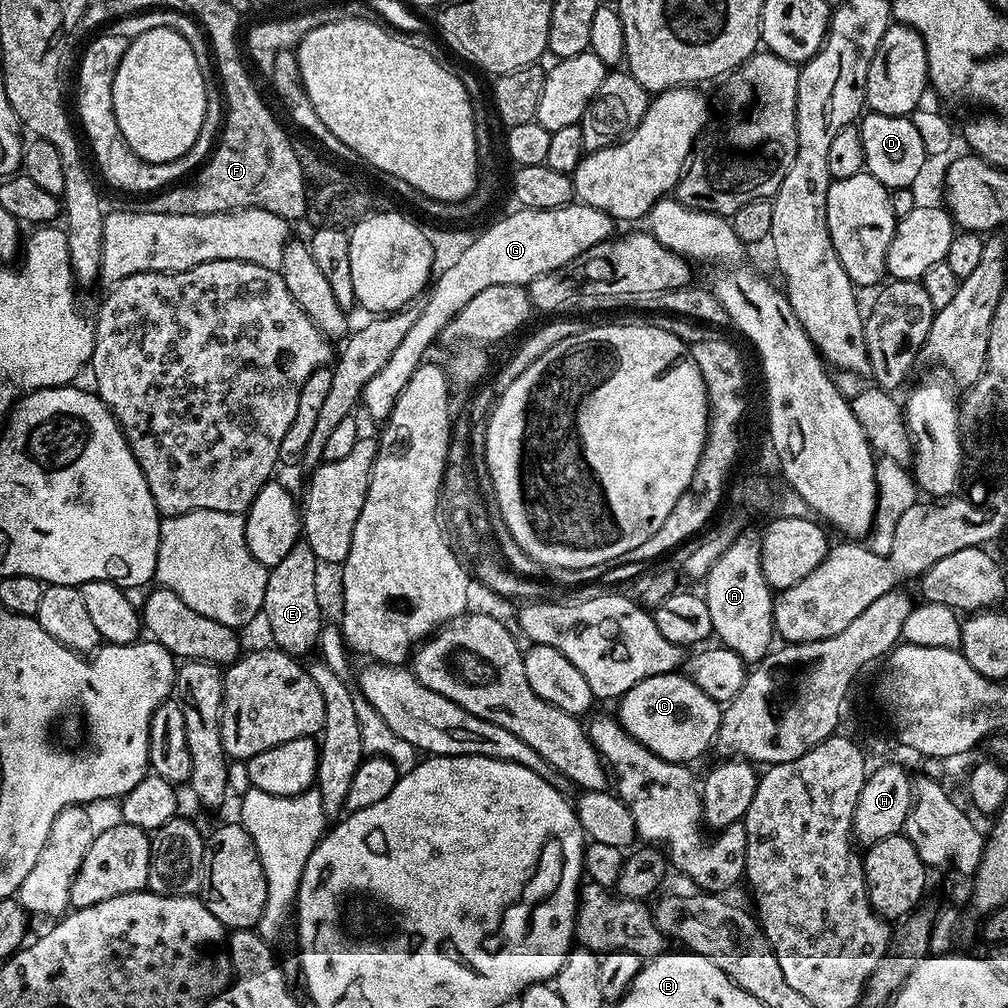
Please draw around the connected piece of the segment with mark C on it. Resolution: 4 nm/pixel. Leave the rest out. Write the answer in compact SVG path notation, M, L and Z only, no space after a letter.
M679 671L658 674L638 682L624 696L619 697L620 725L631 734L646 750L658 754L658 758L675 764L691 765L709 747L713 747L720 732L721 705L710 698L686 674Z

